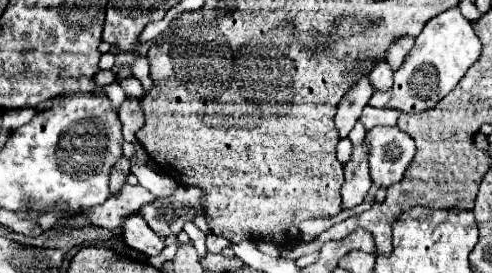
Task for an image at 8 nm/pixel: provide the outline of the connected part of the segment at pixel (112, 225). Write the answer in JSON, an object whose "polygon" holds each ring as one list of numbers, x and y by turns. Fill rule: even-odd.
{"polygon":[[123,186,121,194,117,196,109,196,105,200,105,204,95,206,93,210,85,212,83,216,89,218,95,226,103,226,109,230,115,230,119,226,123,226,125,218,129,218,131,214,137,214,141,210,141,206,155,202,155,196,145,190,143,186]]}

